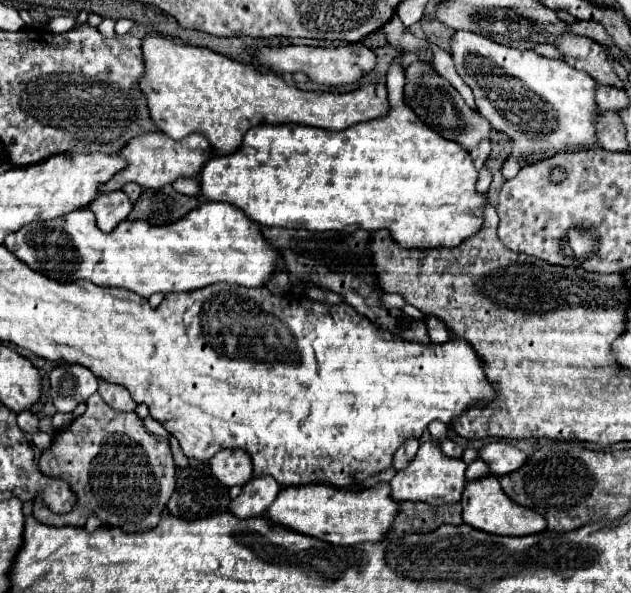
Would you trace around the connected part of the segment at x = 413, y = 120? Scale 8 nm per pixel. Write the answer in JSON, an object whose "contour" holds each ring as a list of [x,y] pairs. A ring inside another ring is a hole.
{"contour":[[[397,61],[391,63],[387,71],[387,99],[389,99],[389,111],[387,115],[381,115],[377,119],[369,119],[357,125],[351,125],[343,131],[329,131],[329,129],[317,129],[298,124],[267,124],[263,123],[249,129],[243,137],[241,147],[231,155],[213,157],[205,163],[205,167],[199,171],[199,187],[201,197],[207,201],[225,201],[239,209],[243,209],[255,223],[267,225],[267,227],[287,227],[287,229],[307,229],[307,231],[377,231],[377,229],[389,229],[393,233],[393,239],[401,243],[403,247],[455,247],[461,243],[461,239],[467,239],[469,235],[475,235],[481,227],[481,211],[487,201],[487,195],[477,193],[475,181],[477,181],[477,169],[473,167],[473,161],[469,153],[463,147],[457,147],[457,143],[449,143],[447,139],[441,139],[433,129],[425,127],[413,111],[403,103],[403,67]]]}

